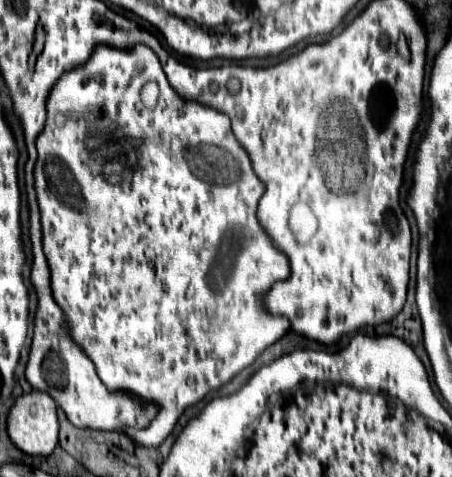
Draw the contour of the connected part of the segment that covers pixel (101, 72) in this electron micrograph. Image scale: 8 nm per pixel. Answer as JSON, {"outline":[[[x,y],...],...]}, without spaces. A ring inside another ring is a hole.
{"outline":[[[137,45],[131,51],[115,49],[115,47],[95,47],[91,59],[75,69],[67,71],[51,89],[47,99],[47,125],[43,133],[37,137],[37,151],[39,159],[35,165],[35,187],[37,199],[43,219],[43,249],[51,267],[51,287],[55,301],[63,307],[67,315],[67,325],[73,339],[85,349],[85,353],[93,359],[101,381],[107,389],[117,391],[131,391],[145,401],[153,401],[159,405],[159,413],[143,431],[129,429],[125,431],[137,445],[157,447],[175,427],[181,413],[201,401],[209,391],[219,389],[221,385],[229,383],[239,371],[249,367],[269,345],[273,345],[279,337],[283,337],[289,329],[289,321],[285,317],[275,317],[259,307],[259,295],[265,293],[275,281],[287,279],[289,263],[283,253],[279,253],[263,227],[255,217],[257,201],[263,195],[263,183],[251,169],[249,155],[237,143],[231,131],[229,117],[213,107],[201,103],[185,103],[175,89],[169,85],[157,55],[145,47]],[[145,81],[163,83],[163,97],[155,109],[145,109],[139,91]]]}

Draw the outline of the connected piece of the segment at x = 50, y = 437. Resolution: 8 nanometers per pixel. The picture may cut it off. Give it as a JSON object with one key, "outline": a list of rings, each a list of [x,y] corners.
{"outline":[[[31,391],[21,395],[9,411],[7,417],[7,433],[11,441],[27,455],[51,455],[59,445],[59,419],[57,419],[57,403],[43,391]]]}

